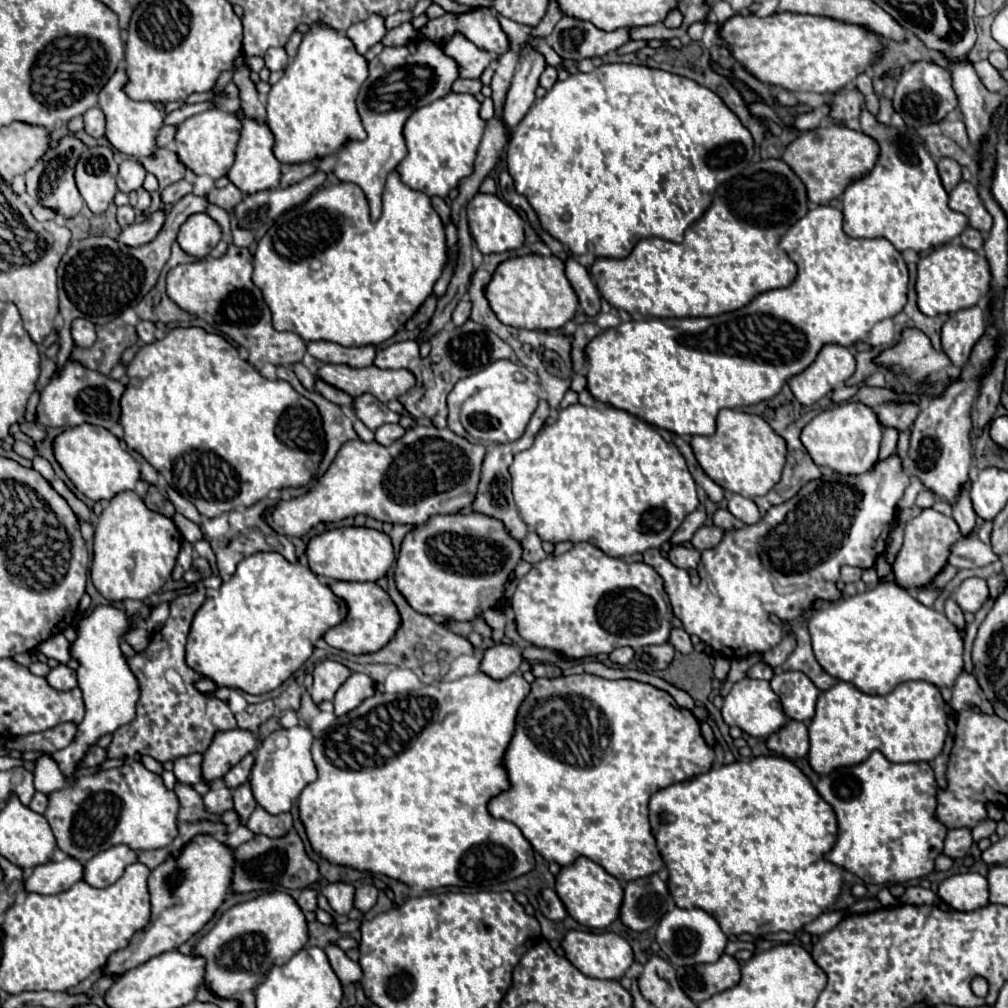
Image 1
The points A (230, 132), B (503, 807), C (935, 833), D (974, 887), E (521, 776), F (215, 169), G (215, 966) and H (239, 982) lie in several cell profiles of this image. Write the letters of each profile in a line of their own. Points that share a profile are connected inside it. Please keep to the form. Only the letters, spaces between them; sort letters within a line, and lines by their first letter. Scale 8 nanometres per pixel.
A F
B E
C
D
G H

